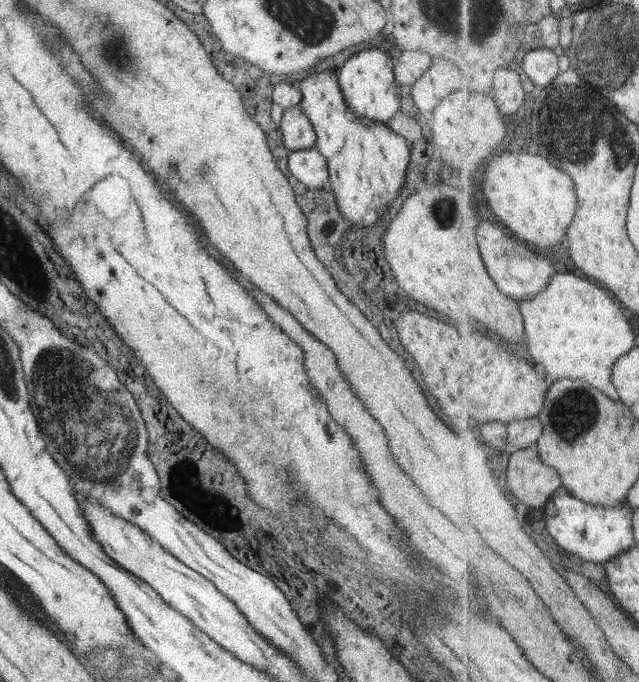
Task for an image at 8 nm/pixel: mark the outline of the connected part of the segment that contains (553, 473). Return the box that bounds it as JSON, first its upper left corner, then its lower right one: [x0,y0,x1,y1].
[510,447,565,509]

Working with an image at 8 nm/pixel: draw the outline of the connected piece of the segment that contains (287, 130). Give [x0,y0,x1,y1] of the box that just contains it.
[280,105,315,151]

